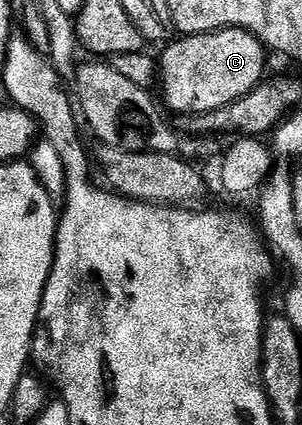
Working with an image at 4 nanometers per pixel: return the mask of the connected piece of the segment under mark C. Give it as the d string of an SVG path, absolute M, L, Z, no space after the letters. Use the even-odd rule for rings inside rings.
M222 27L220 31L207 31L203 35L184 35L168 42L163 49L163 56L157 59L157 83L163 86L166 110L175 111L176 116L221 109L248 95L265 79L263 70L267 67L268 48L253 33L239 27Z

